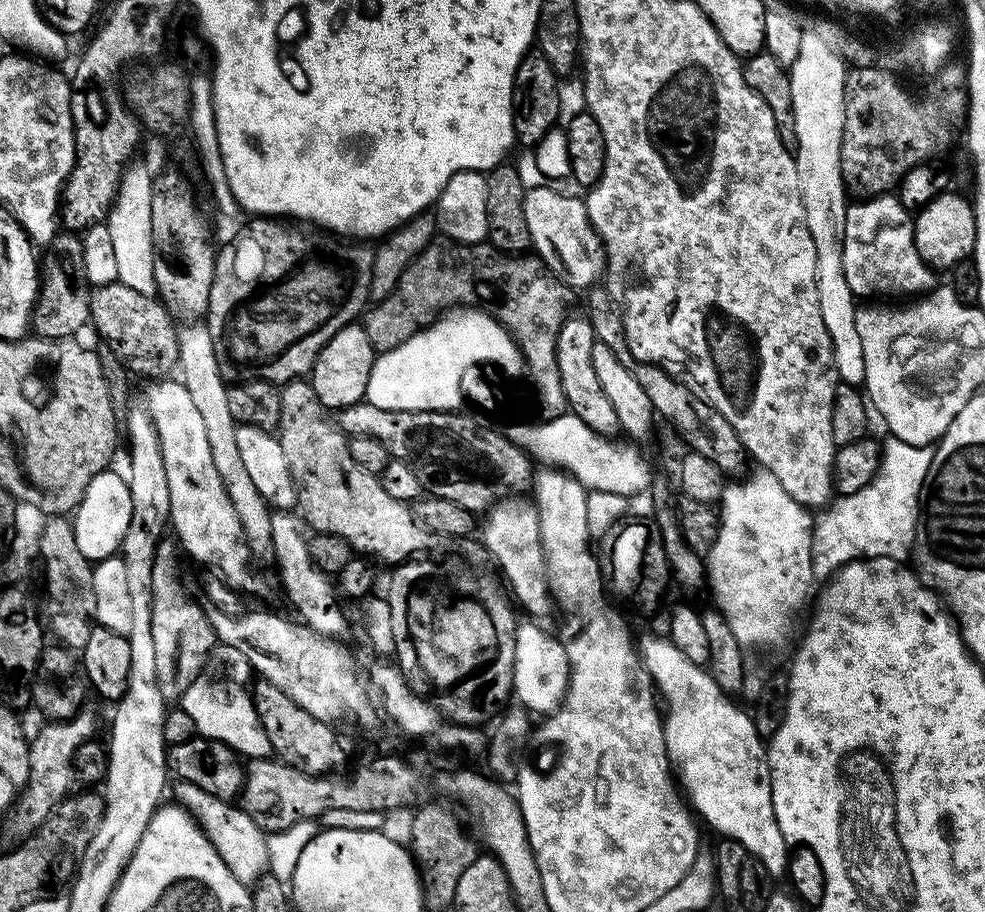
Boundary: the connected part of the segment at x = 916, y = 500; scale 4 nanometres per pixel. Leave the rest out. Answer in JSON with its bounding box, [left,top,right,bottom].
[812,435,936,574]

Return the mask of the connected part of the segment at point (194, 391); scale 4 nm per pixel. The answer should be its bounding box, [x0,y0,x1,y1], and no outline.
[181,346,272,541]

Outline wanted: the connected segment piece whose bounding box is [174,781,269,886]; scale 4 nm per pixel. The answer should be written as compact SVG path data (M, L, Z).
M181 781L177 783L174 794L175 800L185 807L196 818L200 828L206 833L208 840L214 845L216 853L227 864L234 878L245 886L253 885L269 867L267 835L253 822L244 810L229 801L220 800L207 794L193 783Z

